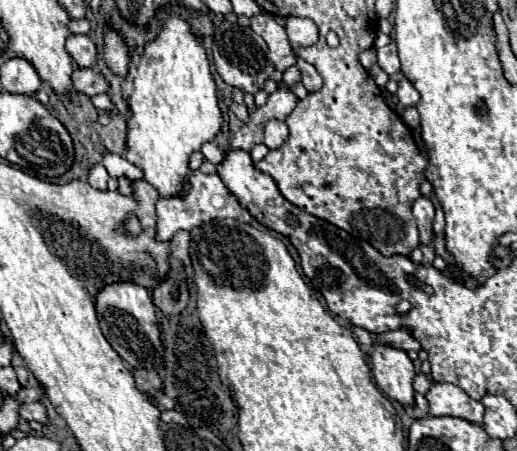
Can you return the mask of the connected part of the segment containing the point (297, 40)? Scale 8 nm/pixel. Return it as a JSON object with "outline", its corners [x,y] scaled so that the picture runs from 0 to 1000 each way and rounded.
{"outline":[[[555,38],[555,82],[563,104],[574,113],[578,104],[602,104],[617,86],[613,55],[590,38]]]}

